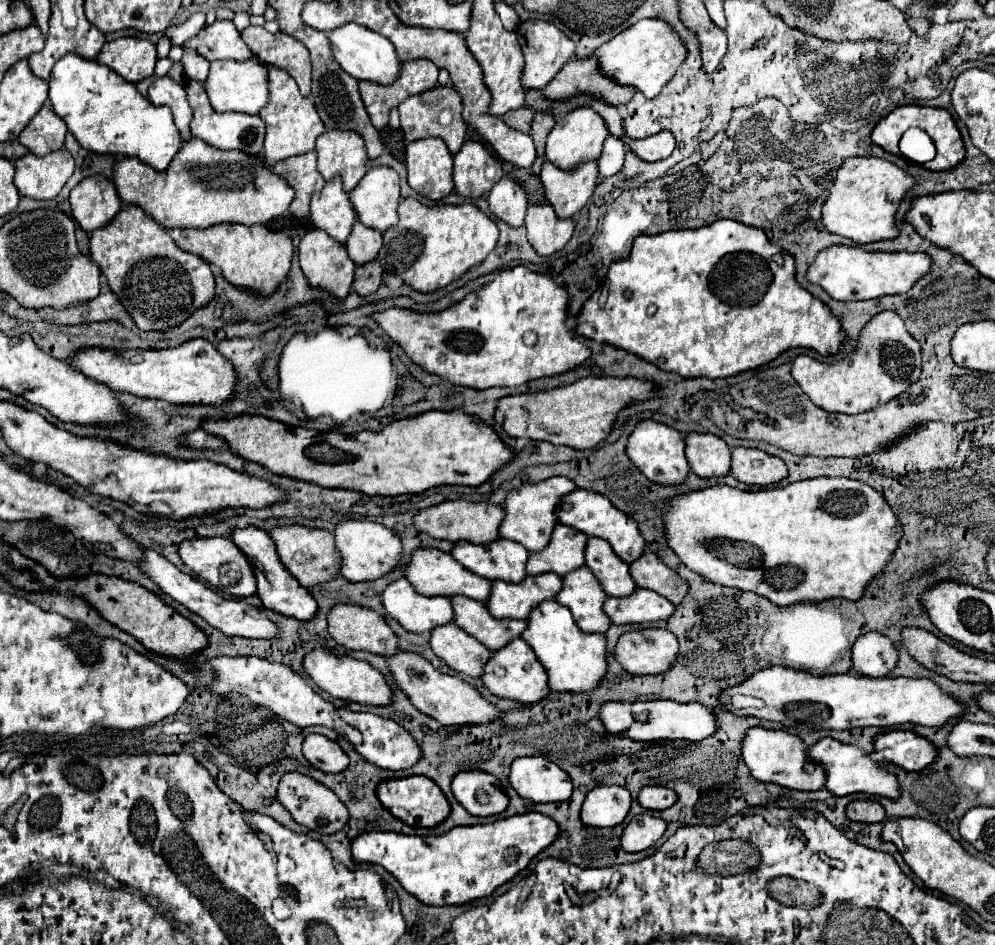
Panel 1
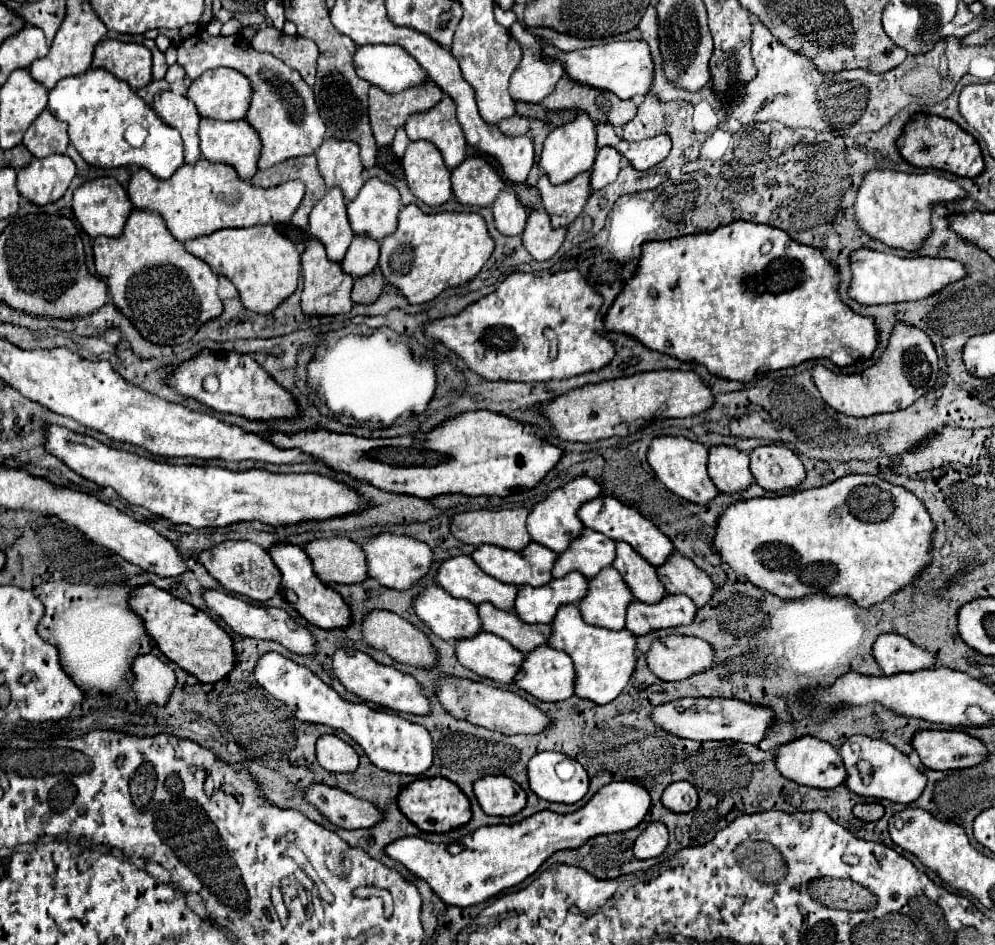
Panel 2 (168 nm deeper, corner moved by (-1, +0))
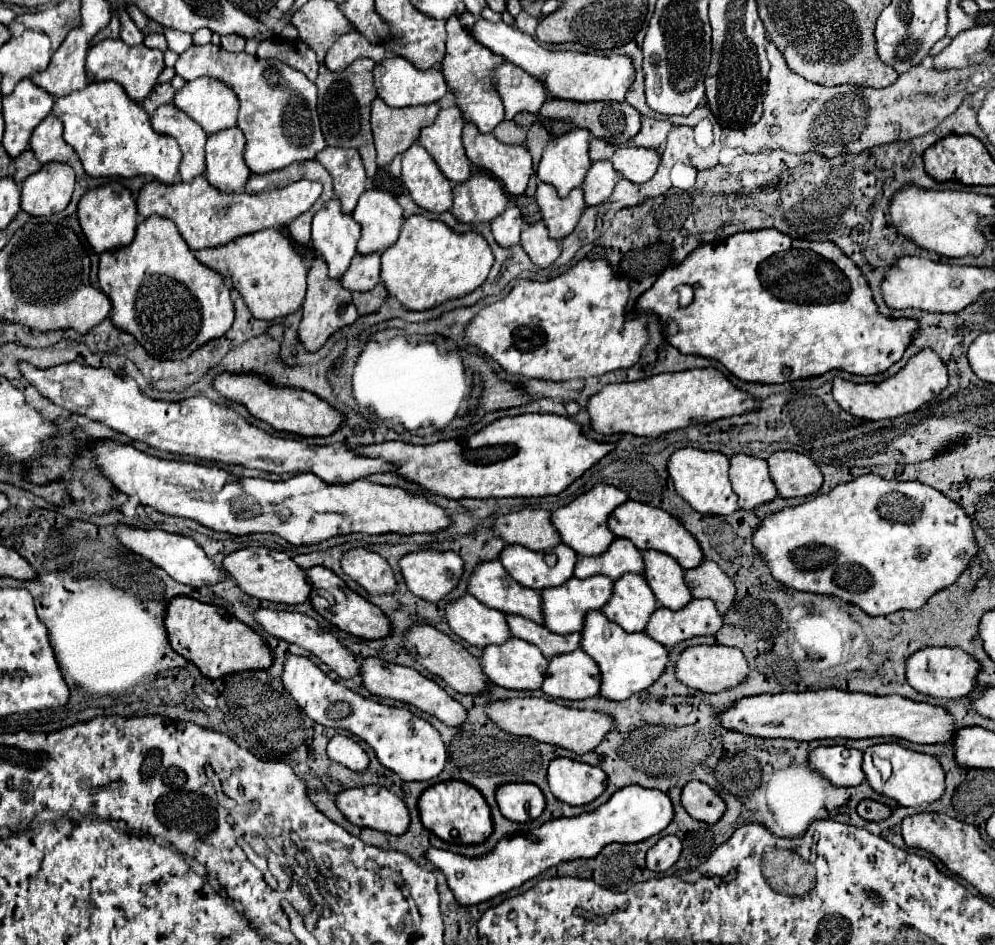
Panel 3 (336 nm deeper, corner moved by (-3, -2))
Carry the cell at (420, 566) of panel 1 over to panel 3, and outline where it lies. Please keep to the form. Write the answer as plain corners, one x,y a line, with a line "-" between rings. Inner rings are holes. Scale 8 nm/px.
498,560
480,562
474,566
468,578
468,592
484,606
518,614
542,624
542,614
538,614
538,590
518,586
518,582
502,570

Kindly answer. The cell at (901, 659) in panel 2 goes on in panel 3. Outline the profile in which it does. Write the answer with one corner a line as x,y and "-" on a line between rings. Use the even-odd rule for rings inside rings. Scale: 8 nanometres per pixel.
922,648
906,658
906,682
932,698
962,698
976,686
978,662
958,648

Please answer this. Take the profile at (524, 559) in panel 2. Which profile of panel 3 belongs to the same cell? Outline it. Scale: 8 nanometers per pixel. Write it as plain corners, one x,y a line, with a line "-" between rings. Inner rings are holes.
560,544
552,550
558,560
554,566
546,566
544,564
544,552
532,552
524,546
506,546
498,560
504,566
504,570
520,584
526,588
534,588
534,590
542,590
542,588
554,588
560,586
562,582
566,582
568,578
572,578
572,570
574,570
574,562
576,562
576,554
574,550
570,550
568,546

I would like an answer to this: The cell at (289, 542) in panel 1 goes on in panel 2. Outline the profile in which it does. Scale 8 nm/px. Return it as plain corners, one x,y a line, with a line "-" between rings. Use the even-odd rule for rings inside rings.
334,536
330,540
314,540
304,546
314,570
326,584
358,584
368,578
368,564
360,544
346,536

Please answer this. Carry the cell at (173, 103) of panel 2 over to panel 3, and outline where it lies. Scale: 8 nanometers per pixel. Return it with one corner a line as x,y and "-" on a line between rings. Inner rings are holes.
162,104
152,116
152,128
178,140
182,150
180,178
184,182
190,182
192,178
204,174
204,144
208,136
192,118
188,118
174,104

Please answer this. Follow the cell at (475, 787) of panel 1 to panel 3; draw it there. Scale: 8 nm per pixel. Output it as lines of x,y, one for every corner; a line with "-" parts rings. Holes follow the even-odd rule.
504,784
496,790
496,802
502,816
512,822
530,822
544,810
544,794
534,784

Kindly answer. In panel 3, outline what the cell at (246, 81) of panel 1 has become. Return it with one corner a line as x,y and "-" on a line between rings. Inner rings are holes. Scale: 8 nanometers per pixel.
208,76
186,82
184,88
176,92
174,104
198,122
206,134
236,126
240,108
236,92
228,84

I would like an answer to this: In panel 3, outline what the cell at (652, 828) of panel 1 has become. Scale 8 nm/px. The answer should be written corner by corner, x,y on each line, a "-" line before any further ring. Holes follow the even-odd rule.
664,836
646,852
646,866
650,870
664,872
678,860
680,850
682,850
682,844
676,836

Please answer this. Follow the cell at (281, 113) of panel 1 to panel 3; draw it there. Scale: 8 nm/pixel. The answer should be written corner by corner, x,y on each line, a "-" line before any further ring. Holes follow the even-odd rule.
204,44
204,46
190,46
186,52
182,52
174,68
176,68
176,74
182,76
184,80
194,80
198,76
210,76
210,78
218,78
230,84
236,90
238,100
240,100
238,126
242,128
246,136
244,160
254,174
274,172
298,160
312,160
322,148
326,148
326,140
320,132
320,120
316,112
316,86
302,72
292,70
284,62
260,60
258,56
252,56
246,52
228,52
222,46

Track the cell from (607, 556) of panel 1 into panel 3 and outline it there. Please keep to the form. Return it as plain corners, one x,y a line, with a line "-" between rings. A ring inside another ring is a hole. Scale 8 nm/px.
642,550
642,560
644,560
642,576
646,578
660,606
680,610
692,600
690,590
682,578
684,570
674,558
658,550

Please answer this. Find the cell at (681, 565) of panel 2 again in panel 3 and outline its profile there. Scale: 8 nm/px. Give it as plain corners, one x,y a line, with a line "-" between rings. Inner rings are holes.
704,560
702,566
684,570
684,578
692,592
692,598
710,598
720,614
730,608
736,590
730,578
718,568
716,562

